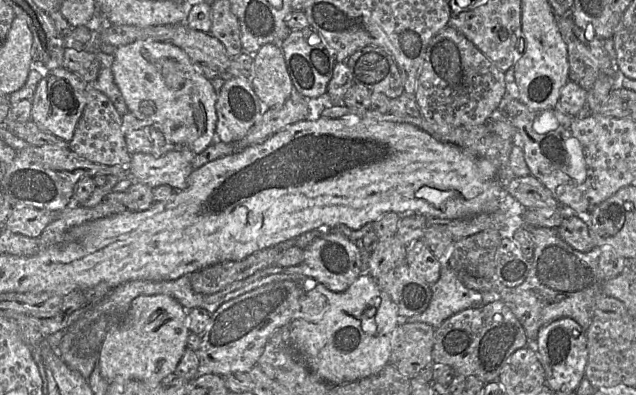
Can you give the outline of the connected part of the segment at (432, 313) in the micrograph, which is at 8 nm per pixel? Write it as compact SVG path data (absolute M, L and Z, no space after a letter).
M448 265L441 266L439 280L430 288L432 294L428 308L421 314L406 318L405 322L423 322L436 330L454 314L481 306L482 293L465 287Z

